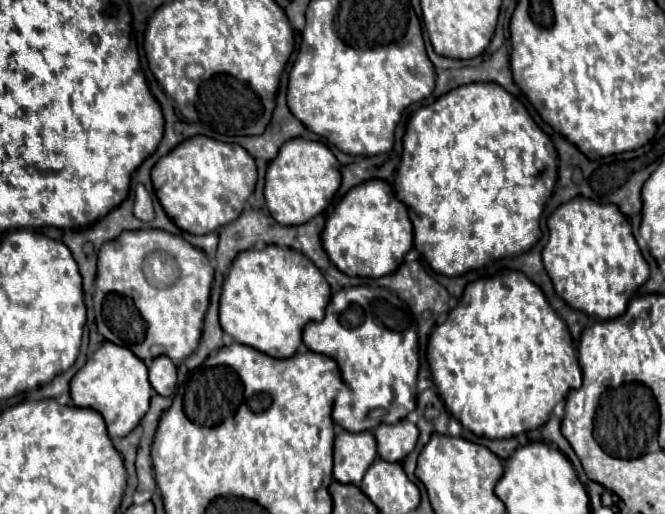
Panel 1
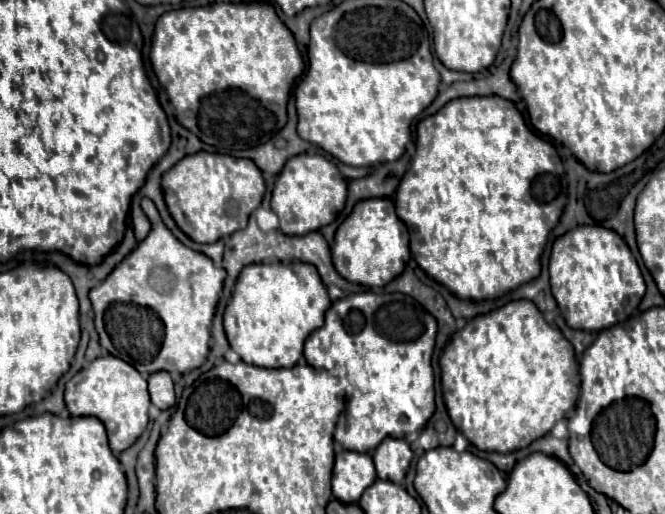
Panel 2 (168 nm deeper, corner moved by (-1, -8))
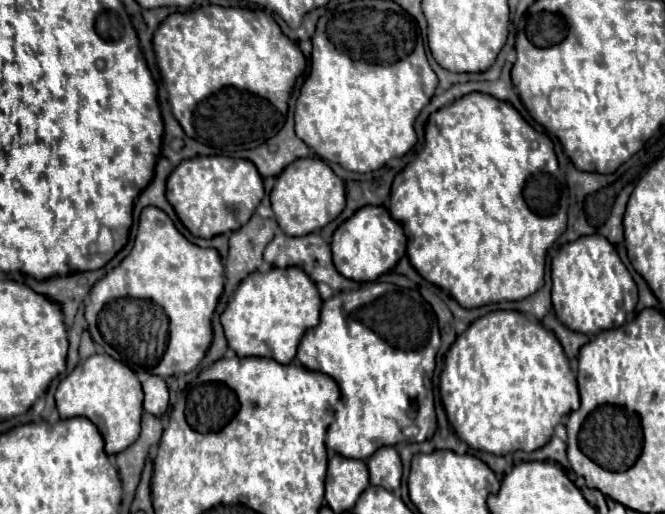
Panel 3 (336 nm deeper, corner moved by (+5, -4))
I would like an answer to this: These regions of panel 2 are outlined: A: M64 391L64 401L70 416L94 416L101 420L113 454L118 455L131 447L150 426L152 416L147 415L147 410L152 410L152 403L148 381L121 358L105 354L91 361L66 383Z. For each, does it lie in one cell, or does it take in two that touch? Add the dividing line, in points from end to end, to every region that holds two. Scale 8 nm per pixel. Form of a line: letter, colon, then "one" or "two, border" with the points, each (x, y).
A: one

